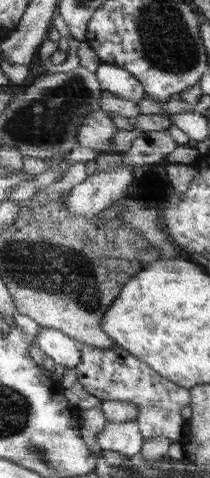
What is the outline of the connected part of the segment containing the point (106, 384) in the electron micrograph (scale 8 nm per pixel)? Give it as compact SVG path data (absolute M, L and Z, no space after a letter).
M80 342L83 362L76 366L78 383L87 393L101 401L119 401L131 403L140 407L137 423L145 438L165 436L173 441L184 441L184 431L187 425L182 418L182 408L192 403L191 389L163 378L146 362L134 357L120 346L112 348L92 347Z

